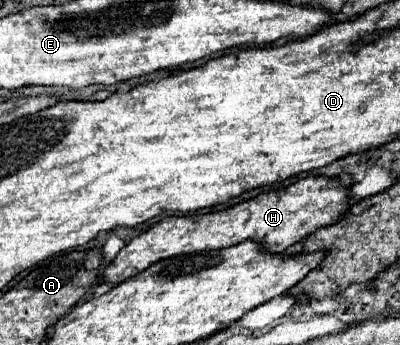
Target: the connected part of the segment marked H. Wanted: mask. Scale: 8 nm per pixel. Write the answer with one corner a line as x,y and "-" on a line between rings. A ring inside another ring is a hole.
308,176
296,180
290,186
262,192
250,200
238,202
226,210
210,212
210,214
194,214
194,216
166,216
158,224
150,226
146,232
132,238
112,260
102,274
102,282
118,286
120,282
136,276
158,260
194,254
206,250
222,250
232,244
240,244
244,240
252,240
262,244
264,252
280,254
288,246
304,240
308,234
316,232
324,224
336,222
348,210
348,188
342,188
338,180
326,176

